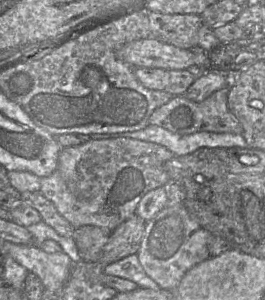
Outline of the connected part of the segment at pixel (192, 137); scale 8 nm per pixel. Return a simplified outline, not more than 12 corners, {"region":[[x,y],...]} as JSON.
{"region":[[150,124],[122,138],[159,144],[175,156],[204,147],[247,147],[240,134],[182,135]]}

